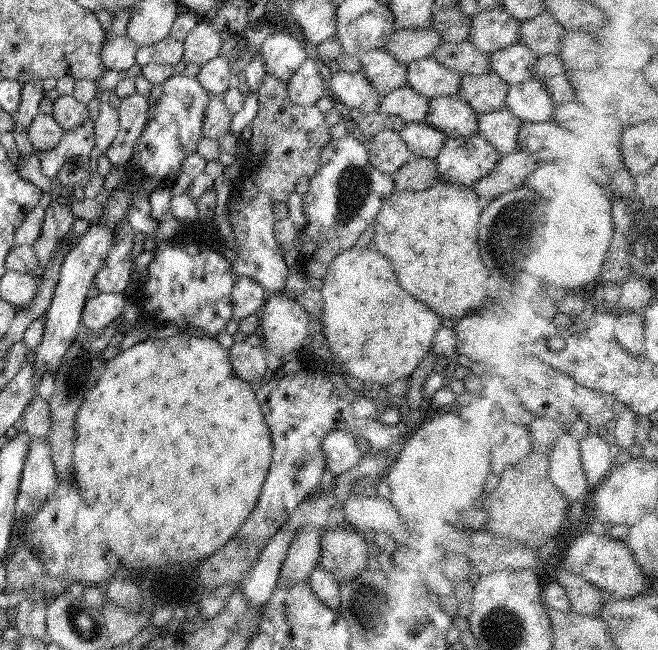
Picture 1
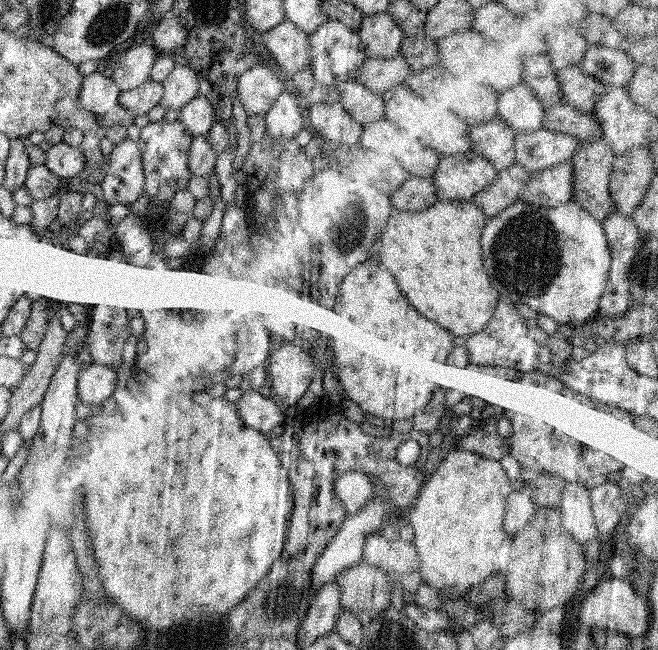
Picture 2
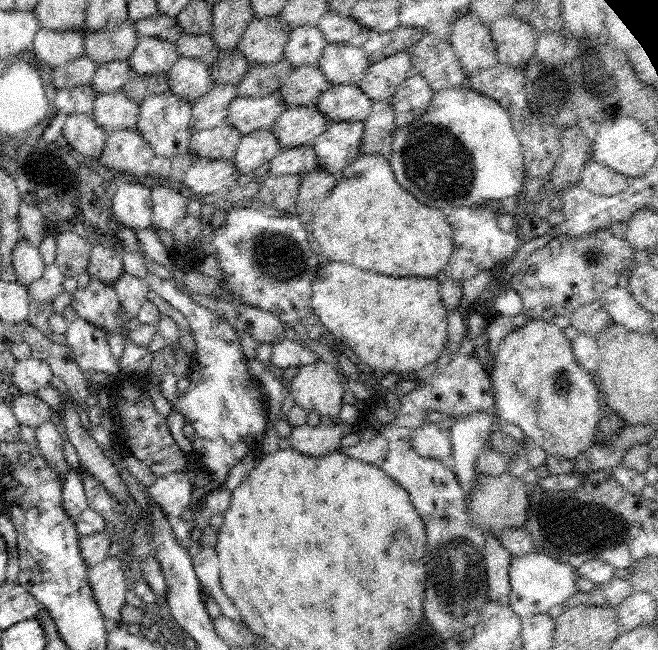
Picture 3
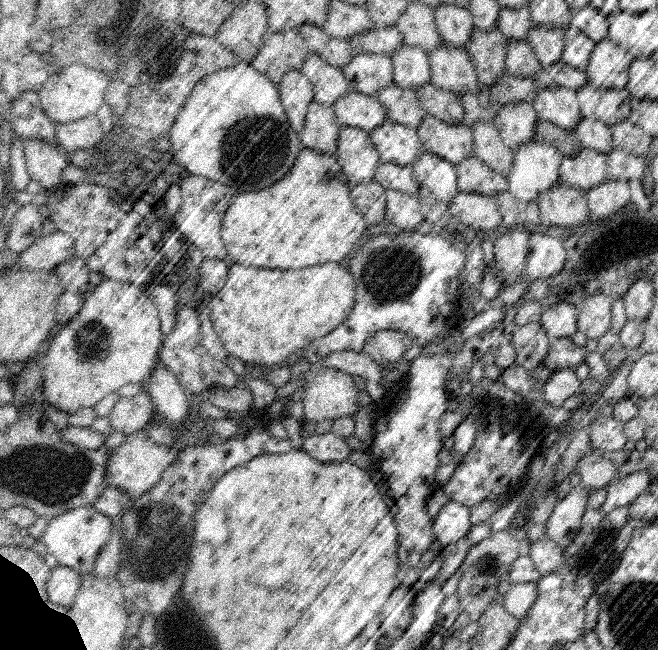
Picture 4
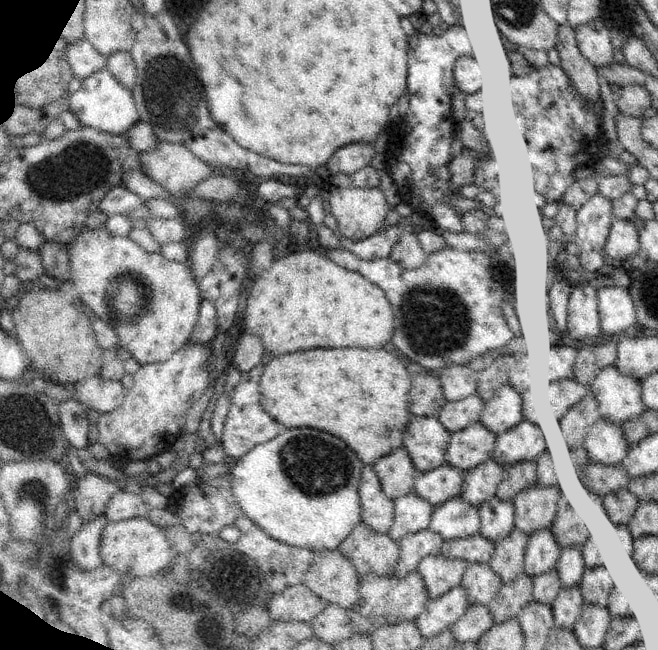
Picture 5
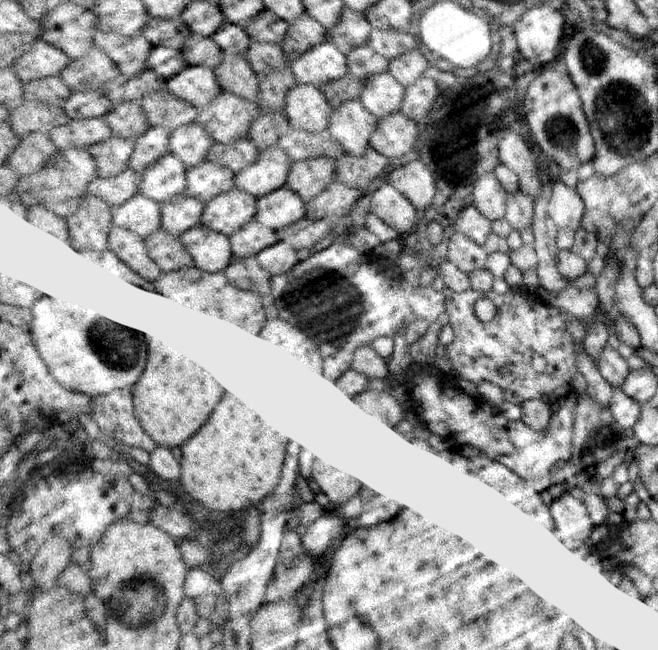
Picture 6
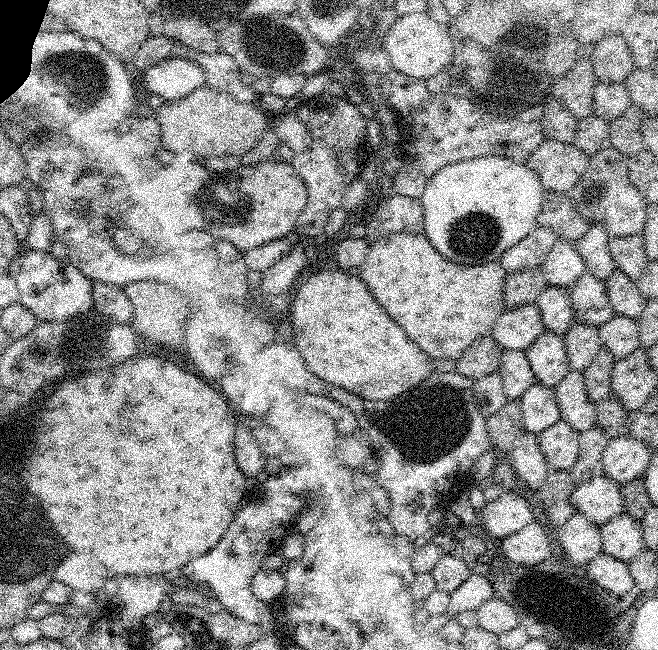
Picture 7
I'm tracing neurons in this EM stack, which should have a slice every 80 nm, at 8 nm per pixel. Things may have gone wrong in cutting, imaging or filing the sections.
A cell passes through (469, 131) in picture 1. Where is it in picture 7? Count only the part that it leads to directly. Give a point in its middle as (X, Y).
(547, 356)

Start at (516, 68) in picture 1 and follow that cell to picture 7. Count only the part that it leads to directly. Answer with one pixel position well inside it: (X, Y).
(619, 334)

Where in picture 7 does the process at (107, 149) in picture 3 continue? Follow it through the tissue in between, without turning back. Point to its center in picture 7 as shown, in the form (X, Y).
(579, 537)

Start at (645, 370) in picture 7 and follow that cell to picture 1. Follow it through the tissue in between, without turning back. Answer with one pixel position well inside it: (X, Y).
(493, 30)

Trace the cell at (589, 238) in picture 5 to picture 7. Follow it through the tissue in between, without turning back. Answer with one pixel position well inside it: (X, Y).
(449, 572)

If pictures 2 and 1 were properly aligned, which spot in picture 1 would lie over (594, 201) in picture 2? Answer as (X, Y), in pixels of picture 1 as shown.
(594, 172)

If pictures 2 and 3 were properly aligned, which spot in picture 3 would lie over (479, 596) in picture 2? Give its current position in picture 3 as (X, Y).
(605, 431)

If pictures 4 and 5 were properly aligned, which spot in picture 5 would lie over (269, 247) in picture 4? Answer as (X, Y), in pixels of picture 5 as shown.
(311, 374)

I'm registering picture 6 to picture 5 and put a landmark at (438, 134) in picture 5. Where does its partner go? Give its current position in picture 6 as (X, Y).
(470, 404)

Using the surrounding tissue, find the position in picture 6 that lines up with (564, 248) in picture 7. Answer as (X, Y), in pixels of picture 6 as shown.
(128, 220)

